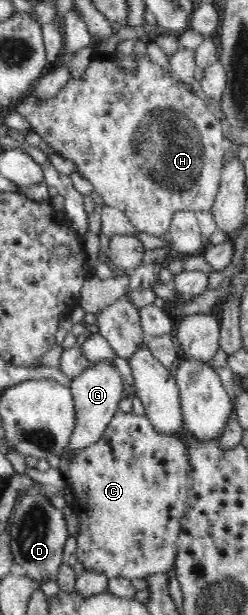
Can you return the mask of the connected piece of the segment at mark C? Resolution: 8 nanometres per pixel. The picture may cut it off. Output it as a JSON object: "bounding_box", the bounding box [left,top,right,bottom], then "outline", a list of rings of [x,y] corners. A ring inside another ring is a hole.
{"bounding_box":[66,411,191,579],"outline":[[[122,411],[116,412],[104,435],[93,443],[91,446],[85,447],[78,451],[78,454],[72,455],[70,465],[68,465],[66,473],[66,481],[71,491],[74,491],[78,497],[78,505],[80,505],[80,513],[84,511],[88,515],[88,523],[80,523],[80,535],[78,535],[78,551],[77,557],[82,563],[86,571],[97,571],[103,573],[108,579],[112,577],[125,577],[126,579],[140,579],[147,575],[159,574],[160,572],[168,572],[173,567],[176,554],[178,554],[178,539],[180,531],[182,530],[182,516],[187,509],[187,499],[191,487],[191,464],[190,454],[187,451],[187,444],[185,439],[180,438],[178,434],[174,435],[172,432],[160,432],[156,430],[154,424],[151,423],[145,415],[137,416],[134,412],[124,413]]]}

